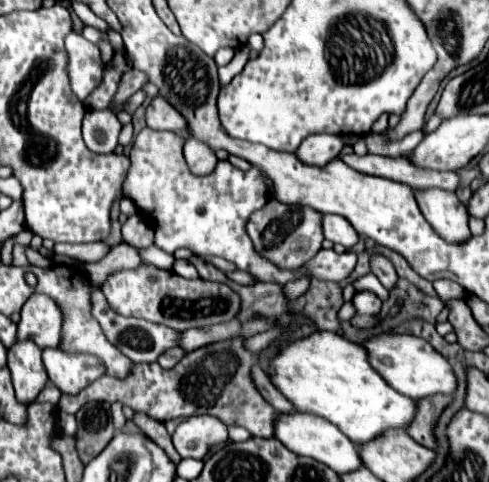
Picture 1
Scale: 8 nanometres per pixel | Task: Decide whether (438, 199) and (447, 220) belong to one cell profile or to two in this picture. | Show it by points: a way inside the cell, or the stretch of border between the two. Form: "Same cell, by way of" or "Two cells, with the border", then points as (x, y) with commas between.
Same cell, by way of (441, 211)

